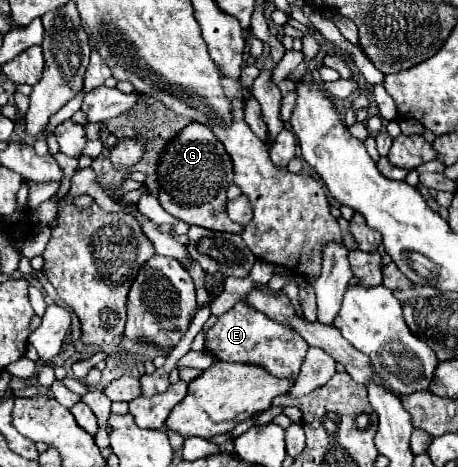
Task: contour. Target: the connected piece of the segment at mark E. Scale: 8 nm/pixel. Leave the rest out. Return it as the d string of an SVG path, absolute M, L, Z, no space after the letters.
M246 301L236 303L208 331L208 347L216 351L222 361L256 365L278 377L298 375L308 351L308 343L302 339L302 335L298 335L298 331L286 327L286 323L274 323L274 319L266 319L262 311L254 311L254 307L250 307Z

